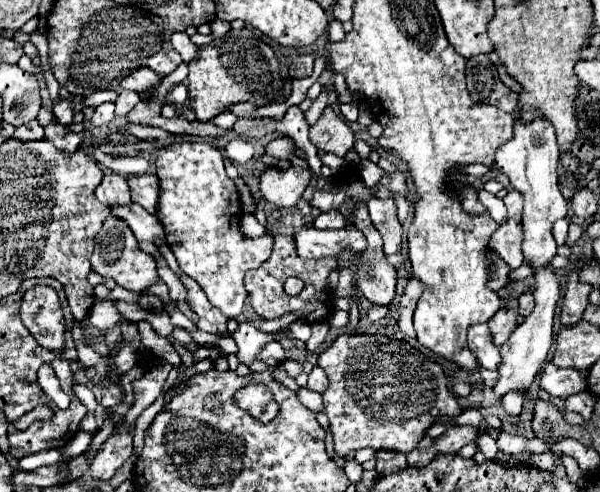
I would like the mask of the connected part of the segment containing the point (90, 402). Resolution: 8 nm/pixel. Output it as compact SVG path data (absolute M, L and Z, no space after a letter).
M73 383L73 395L93 413L95 407L97 407L97 401L95 401L95 395L91 393L91 389L87 385L81 385L81 383Z

